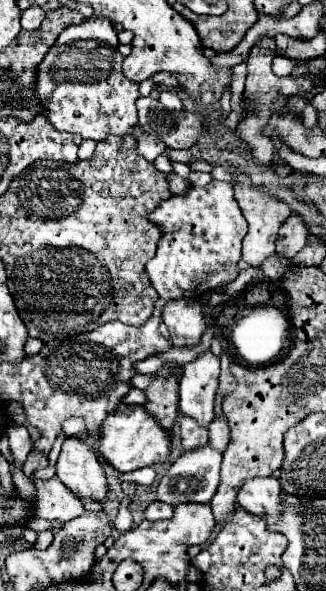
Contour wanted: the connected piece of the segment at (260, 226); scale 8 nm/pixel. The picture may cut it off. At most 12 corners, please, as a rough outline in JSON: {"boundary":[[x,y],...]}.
{"boundary":[[234,175],[236,201],[250,227],[242,261],[260,267],[276,253],[290,217],[284,201]]}

